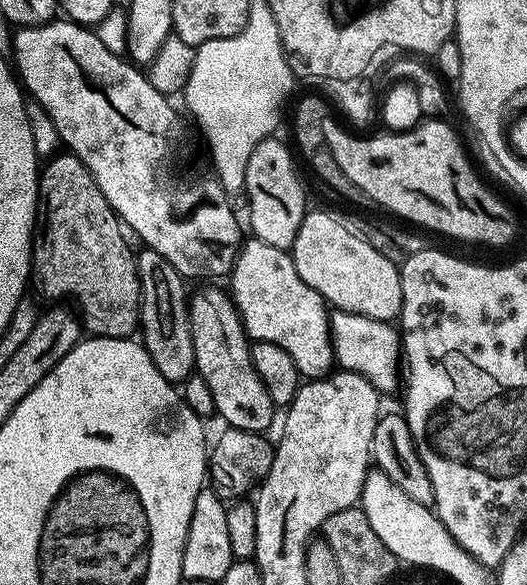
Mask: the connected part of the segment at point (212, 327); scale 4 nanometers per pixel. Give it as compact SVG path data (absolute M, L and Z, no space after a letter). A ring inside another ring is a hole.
M208 284L205 290L200 290L196 295L191 295L188 304L188 319L192 325L192 339L194 340L194 360L196 361L195 373L206 380L210 393L214 395L214 408L219 417L224 417L229 427L234 429L249 430L250 433L259 434L267 431L272 422L274 407L262 380L258 380L258 372L254 372L252 363L252 347L244 325L240 320L240 313L236 311L236 304L227 293L219 290L219 285Z

